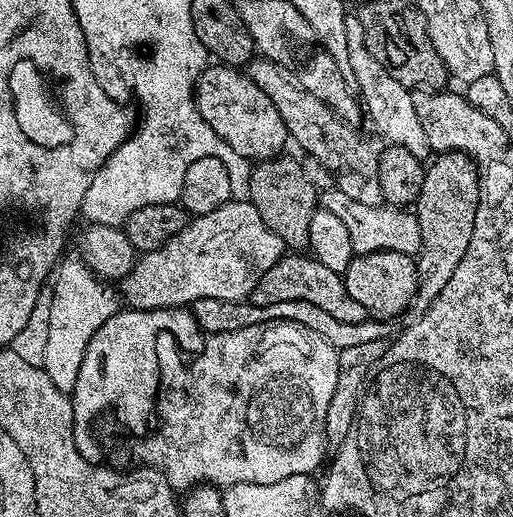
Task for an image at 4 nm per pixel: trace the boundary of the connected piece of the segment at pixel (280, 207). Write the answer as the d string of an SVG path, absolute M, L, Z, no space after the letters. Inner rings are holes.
M279 154L270 160L259 160L250 169L251 204L256 206L260 218L264 218L264 226L279 236L283 245L290 250L302 250L309 245L308 226L314 213L319 207L320 192L314 187L302 169L302 160Z

